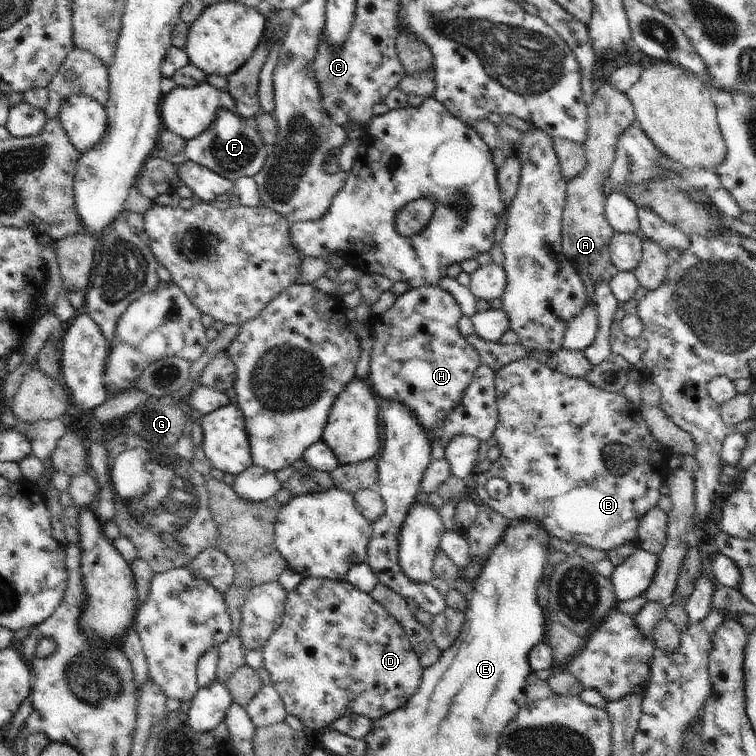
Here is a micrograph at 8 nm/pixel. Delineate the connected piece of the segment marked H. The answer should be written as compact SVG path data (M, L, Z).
M437 285L422 286L399 296L394 306L382 316L375 316L371 324L374 348L369 365L369 382L374 395L380 396L384 402L393 399L406 404L418 416L418 422L431 441L438 438L438 430L446 422L448 412L458 406L462 392L474 376L474 370L481 364L478 352L461 336L458 322L462 316L460 304L452 294Z

